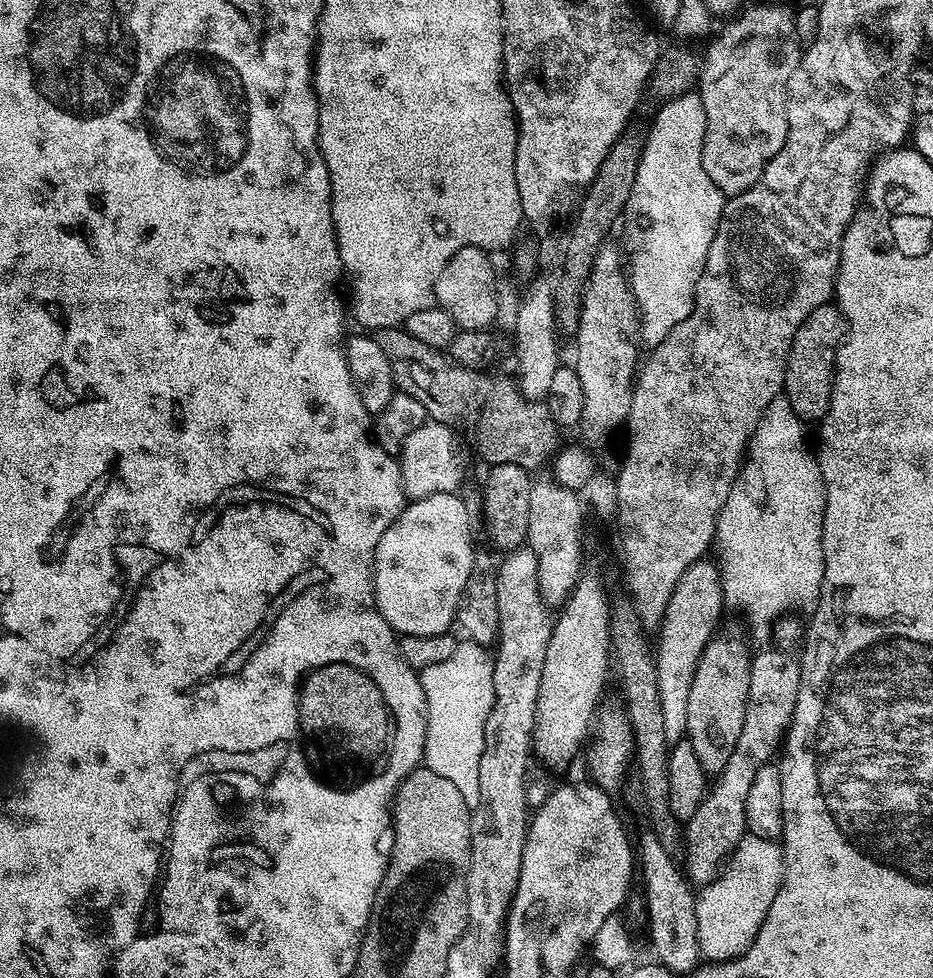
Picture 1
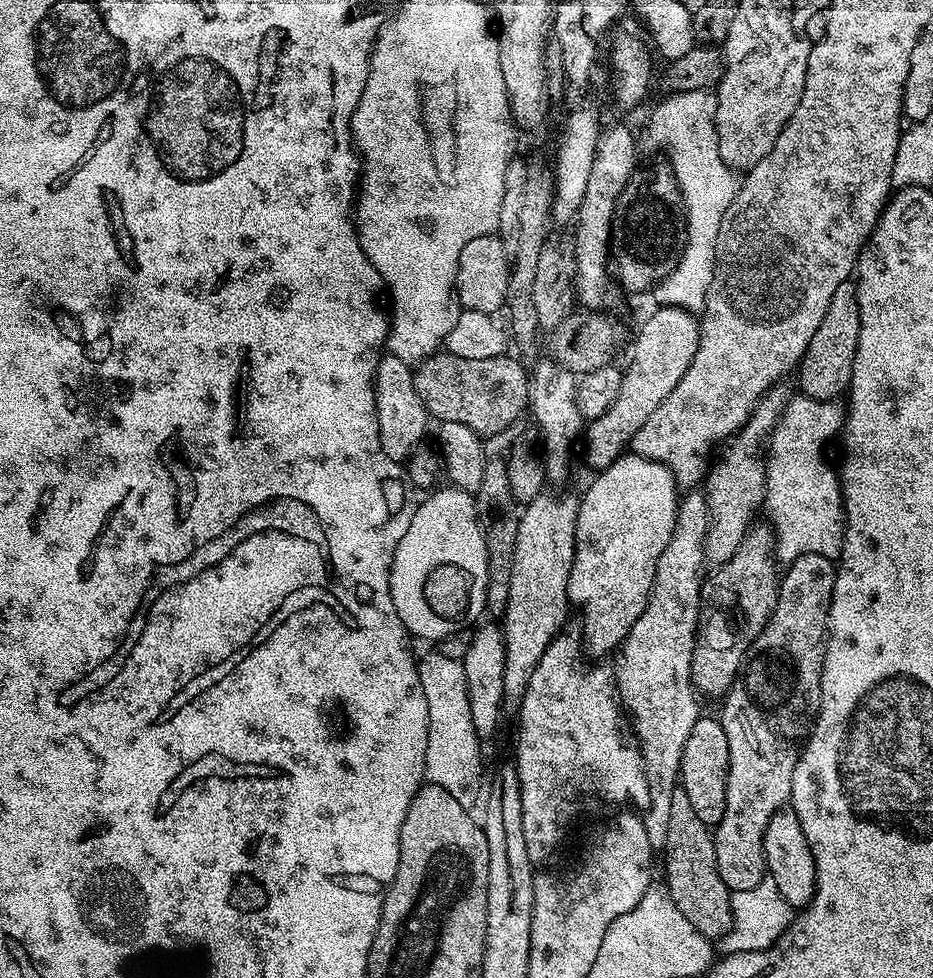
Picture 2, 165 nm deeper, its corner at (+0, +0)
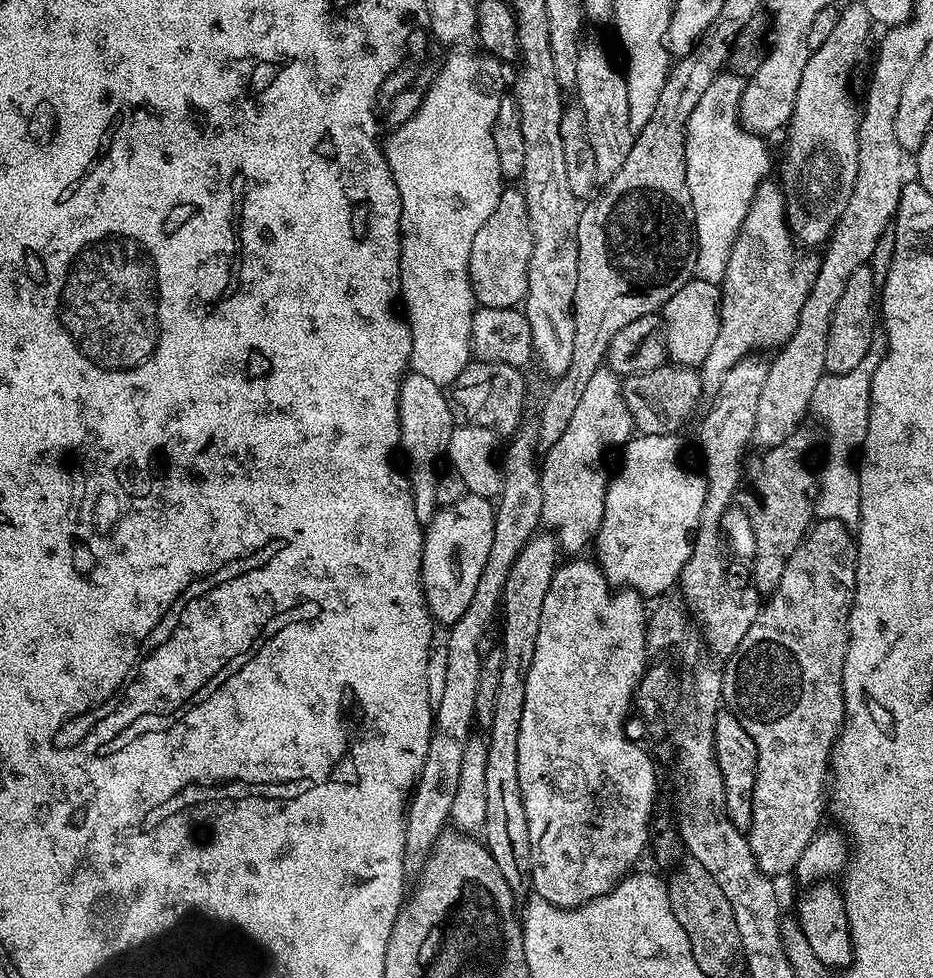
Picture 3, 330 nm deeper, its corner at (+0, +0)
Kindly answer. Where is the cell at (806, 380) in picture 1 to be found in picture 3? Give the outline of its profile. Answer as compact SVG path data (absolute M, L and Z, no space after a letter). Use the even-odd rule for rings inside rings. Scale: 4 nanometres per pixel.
M868 264L858 266L854 274L846 282L846 290L842 290L842 298L838 298L838 306L834 309L834 322L830 322L830 338L826 338L826 362L824 371L827 374L846 374L866 358L872 349L872 340L878 335L878 276L871 272Z

